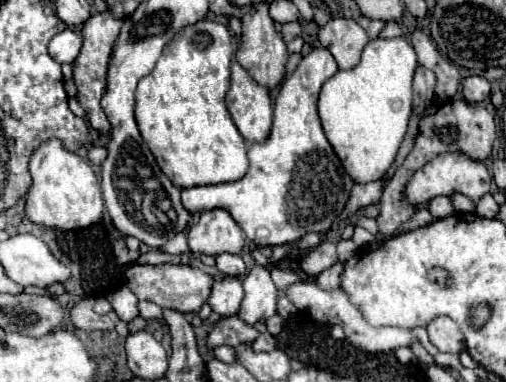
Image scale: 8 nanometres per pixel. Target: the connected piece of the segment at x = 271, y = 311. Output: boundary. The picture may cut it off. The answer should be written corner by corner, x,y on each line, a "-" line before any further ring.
255,265
243,279
245,299
241,303
239,319
253,327
259,321
267,321
277,313
277,289
269,277
269,271

